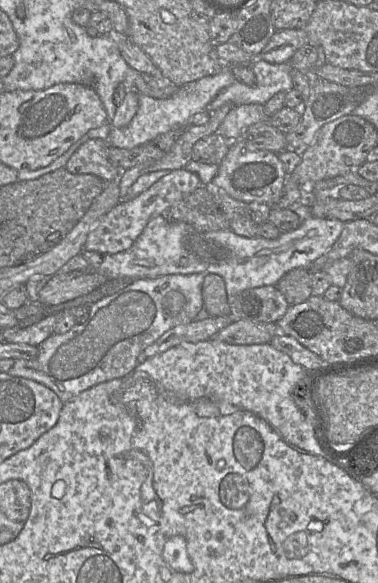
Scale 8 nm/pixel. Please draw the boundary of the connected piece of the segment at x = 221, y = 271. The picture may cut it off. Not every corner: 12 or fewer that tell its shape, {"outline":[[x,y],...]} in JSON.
{"outline":[[303,214],[276,239],[199,231],[163,215],[98,265],[108,280],[213,273],[227,302],[307,269],[338,219]]}

